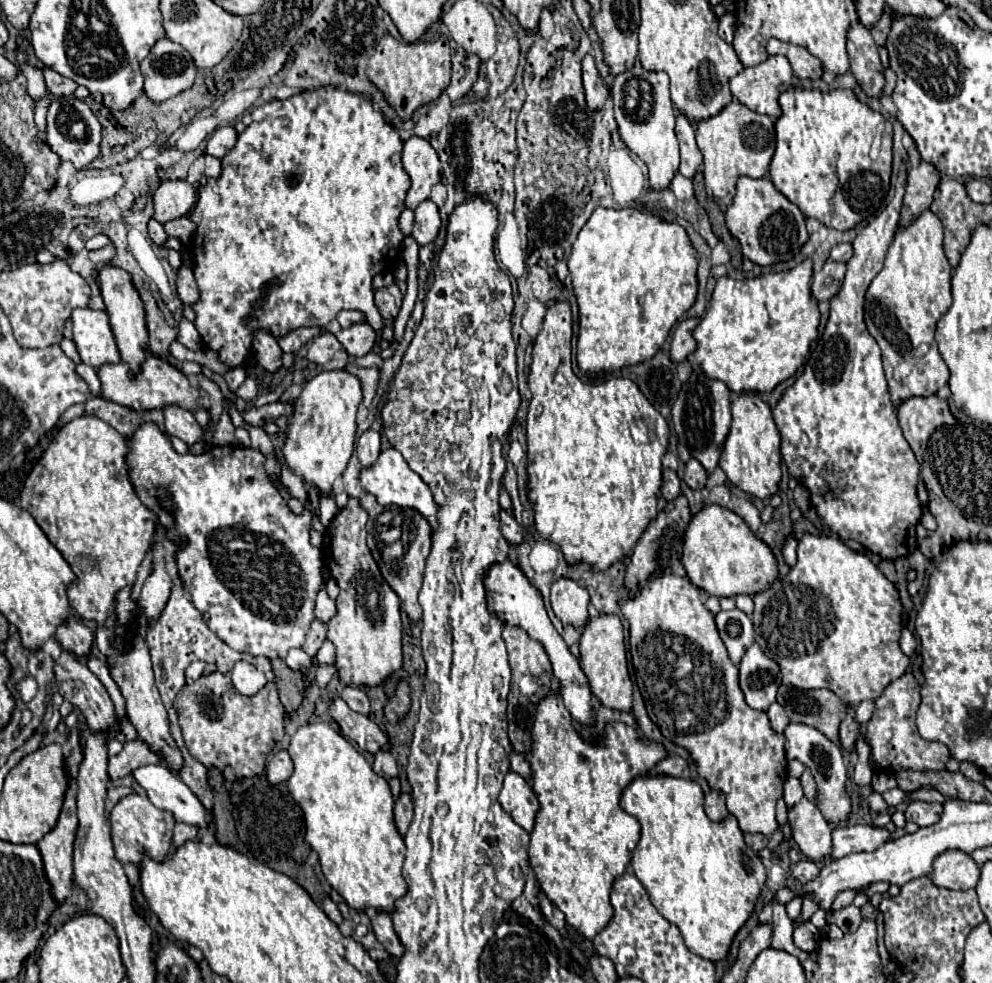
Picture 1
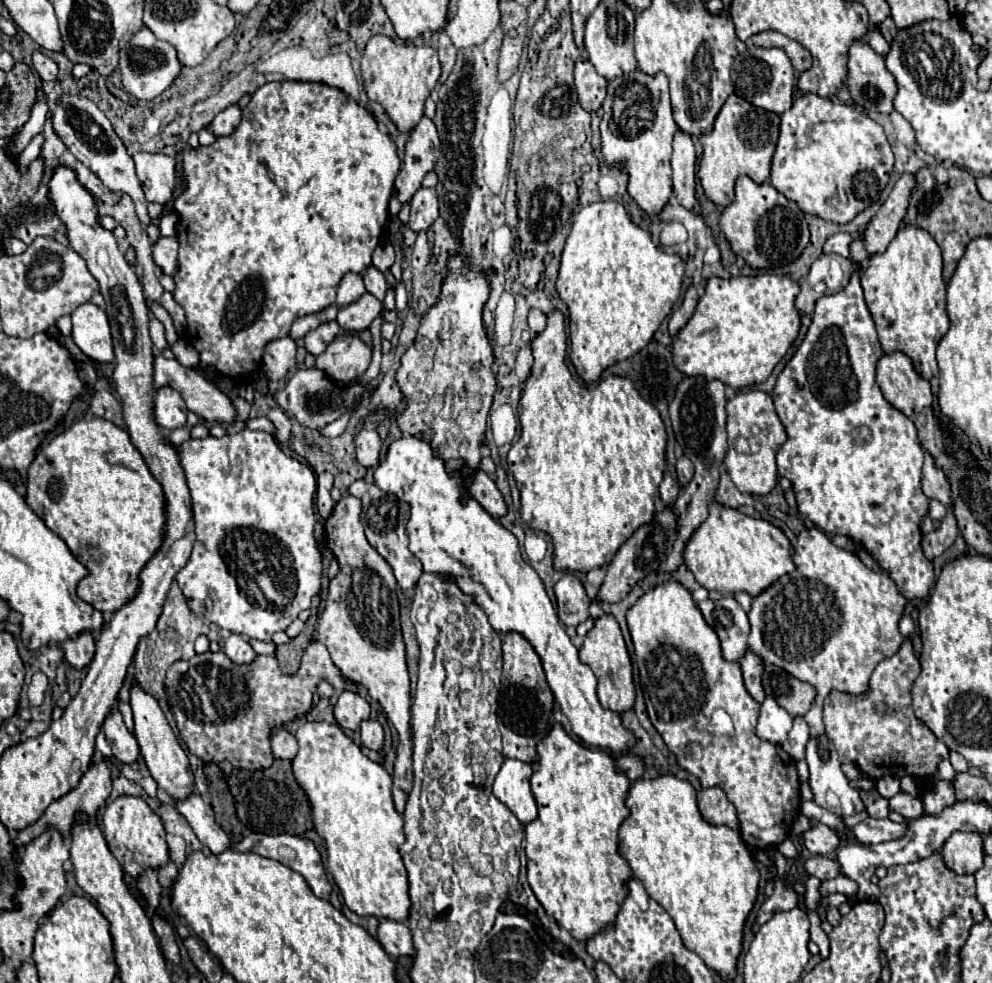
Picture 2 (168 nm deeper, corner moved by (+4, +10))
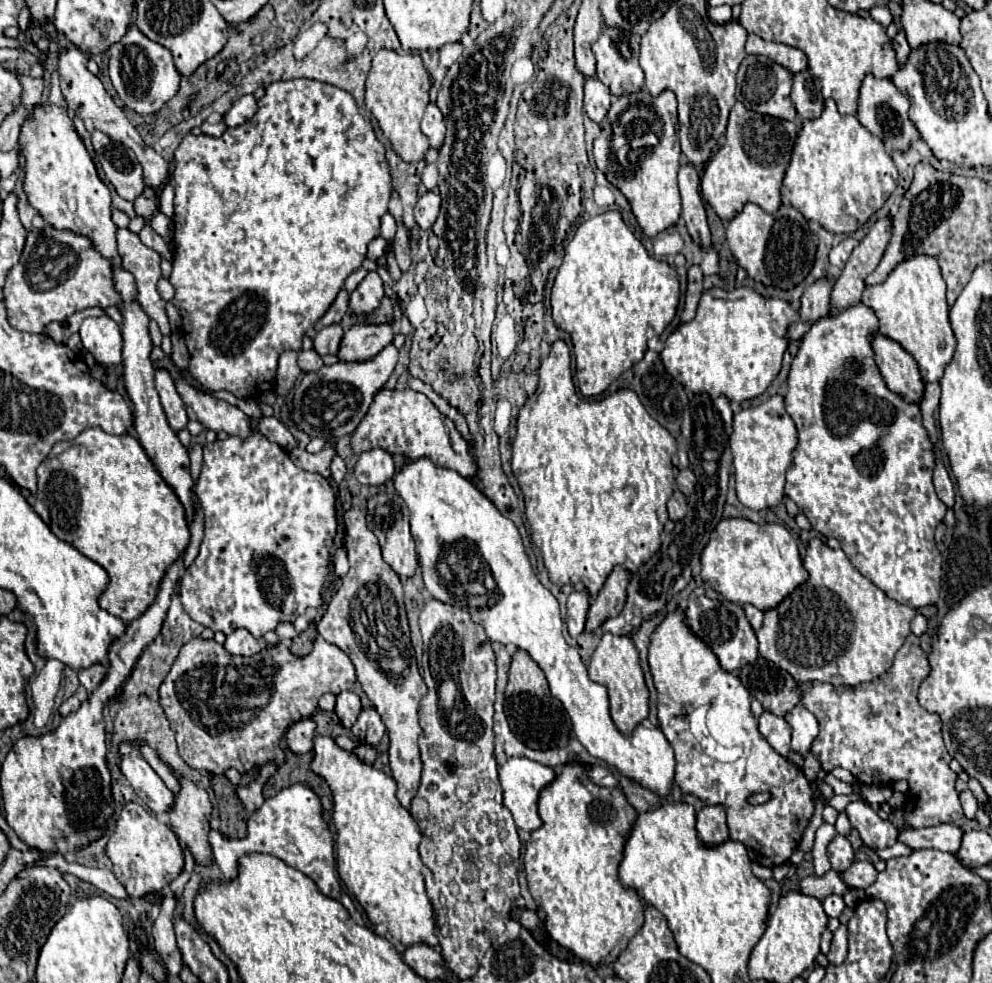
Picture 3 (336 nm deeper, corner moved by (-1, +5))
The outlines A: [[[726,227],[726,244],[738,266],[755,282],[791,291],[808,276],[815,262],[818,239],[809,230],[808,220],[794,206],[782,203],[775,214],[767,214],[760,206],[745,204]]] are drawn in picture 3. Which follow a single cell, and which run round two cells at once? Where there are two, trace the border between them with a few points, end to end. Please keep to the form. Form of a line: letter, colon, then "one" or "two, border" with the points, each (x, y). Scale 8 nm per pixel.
A: one

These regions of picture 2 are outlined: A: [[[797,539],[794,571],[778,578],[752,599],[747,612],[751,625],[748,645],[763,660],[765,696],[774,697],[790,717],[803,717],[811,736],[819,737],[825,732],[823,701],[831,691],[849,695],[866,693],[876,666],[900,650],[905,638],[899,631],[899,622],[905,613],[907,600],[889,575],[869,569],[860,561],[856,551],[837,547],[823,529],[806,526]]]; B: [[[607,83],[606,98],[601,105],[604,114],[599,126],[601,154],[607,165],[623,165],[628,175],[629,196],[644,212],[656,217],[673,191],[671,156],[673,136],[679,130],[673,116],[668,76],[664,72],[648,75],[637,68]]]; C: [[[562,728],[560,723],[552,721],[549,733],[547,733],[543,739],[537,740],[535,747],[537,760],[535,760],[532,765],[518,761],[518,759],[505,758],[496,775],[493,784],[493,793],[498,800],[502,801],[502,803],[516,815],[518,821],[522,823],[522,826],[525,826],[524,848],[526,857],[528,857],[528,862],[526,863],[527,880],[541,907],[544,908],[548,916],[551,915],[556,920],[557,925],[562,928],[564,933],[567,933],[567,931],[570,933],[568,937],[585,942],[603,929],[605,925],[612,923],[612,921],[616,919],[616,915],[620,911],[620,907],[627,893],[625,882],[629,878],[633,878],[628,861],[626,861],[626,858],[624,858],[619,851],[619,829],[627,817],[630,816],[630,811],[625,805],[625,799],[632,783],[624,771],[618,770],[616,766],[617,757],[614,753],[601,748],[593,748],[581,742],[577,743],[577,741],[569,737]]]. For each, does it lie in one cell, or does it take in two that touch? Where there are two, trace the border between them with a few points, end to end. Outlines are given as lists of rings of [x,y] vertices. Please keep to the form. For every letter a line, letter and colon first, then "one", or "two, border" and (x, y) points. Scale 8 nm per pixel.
A: two, border (764, 664), (767, 662), (779, 666), (814, 687), (817, 694), (815, 705), (802, 716)
B: one
C: two, border (532, 765), (529, 784), (537, 807), (537, 815), (525, 826)

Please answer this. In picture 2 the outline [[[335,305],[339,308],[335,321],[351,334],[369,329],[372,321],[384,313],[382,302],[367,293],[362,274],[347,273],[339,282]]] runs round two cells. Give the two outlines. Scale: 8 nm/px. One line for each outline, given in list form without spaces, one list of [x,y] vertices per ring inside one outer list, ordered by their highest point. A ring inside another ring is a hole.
[[[347,273],[339,282],[337,294],[335,297],[335,305],[338,308],[346,307],[351,303],[358,301],[362,294],[367,293],[363,283],[362,274]]]
[[[364,293],[355,303],[339,308],[335,321],[338,322],[341,329],[348,333],[360,333],[360,331],[369,329],[372,321],[379,314],[384,313],[382,305],[382,302],[376,297],[370,293]]]

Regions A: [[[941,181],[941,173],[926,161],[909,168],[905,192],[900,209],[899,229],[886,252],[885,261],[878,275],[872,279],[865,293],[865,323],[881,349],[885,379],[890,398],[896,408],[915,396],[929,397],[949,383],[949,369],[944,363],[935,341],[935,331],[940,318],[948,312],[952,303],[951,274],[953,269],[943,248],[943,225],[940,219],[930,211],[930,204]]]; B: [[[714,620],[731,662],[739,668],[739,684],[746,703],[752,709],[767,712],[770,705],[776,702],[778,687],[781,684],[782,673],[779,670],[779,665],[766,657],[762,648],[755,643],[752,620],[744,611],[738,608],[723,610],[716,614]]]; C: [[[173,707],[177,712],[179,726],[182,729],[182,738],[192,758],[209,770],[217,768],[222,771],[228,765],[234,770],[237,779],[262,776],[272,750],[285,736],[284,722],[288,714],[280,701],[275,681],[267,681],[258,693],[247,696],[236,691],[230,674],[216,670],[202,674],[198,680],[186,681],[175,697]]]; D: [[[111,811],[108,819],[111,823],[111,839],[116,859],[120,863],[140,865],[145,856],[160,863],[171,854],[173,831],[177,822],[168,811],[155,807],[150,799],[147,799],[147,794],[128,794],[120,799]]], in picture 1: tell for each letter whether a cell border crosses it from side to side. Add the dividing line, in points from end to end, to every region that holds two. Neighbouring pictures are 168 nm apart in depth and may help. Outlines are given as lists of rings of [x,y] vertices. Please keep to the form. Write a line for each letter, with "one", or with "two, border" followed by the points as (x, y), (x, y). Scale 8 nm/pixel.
A: two, border (929, 208), (923, 210), (909, 224), (899, 228)
B: two, border (754, 643), (745, 651), (738, 666)
C: one
D: one

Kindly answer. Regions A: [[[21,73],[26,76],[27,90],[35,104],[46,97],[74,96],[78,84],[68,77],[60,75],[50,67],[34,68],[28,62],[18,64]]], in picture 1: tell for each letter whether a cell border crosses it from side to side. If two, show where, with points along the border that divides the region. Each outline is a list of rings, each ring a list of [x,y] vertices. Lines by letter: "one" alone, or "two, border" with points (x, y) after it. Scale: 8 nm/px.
A: two, border (41, 68), (44, 84), (50, 96)

